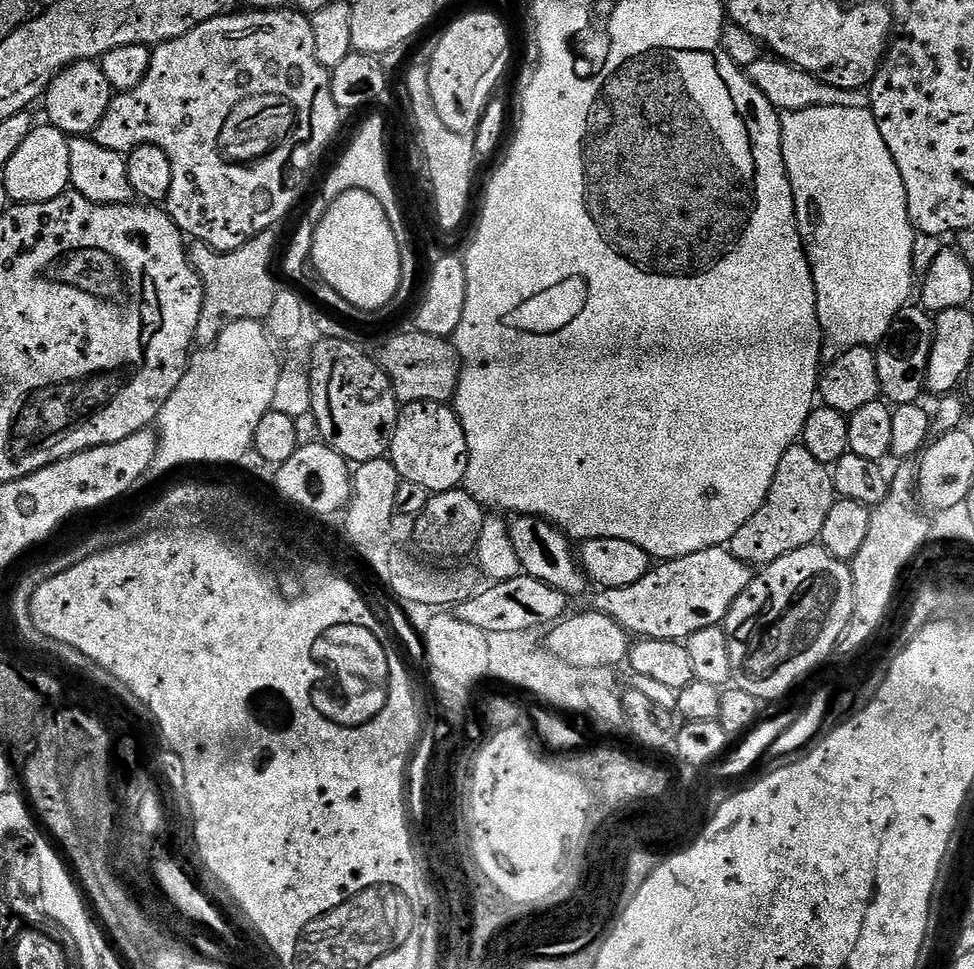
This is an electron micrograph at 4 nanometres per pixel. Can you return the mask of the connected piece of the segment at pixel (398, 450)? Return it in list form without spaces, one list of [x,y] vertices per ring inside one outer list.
[[[425,400],[404,404],[394,430],[390,459],[401,481],[418,482],[418,486],[426,486],[430,494],[461,487],[468,469],[468,447],[455,411],[448,404]]]

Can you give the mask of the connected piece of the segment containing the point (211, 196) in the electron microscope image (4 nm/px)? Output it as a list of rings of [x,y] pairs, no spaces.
[[[295,10],[243,11],[229,11],[227,14],[215,16],[202,22],[202,26],[194,26],[194,30],[190,30],[182,38],[174,38],[164,44],[155,45],[151,49],[150,70],[146,78],[134,90],[113,95],[110,106],[94,133],[98,146],[106,146],[106,150],[114,150],[121,154],[133,152],[143,144],[166,150],[166,158],[170,158],[170,170],[174,170],[174,182],[170,182],[170,194],[166,201],[167,214],[185,237],[193,236],[193,241],[210,246],[215,252],[238,250],[256,237],[256,233],[275,229],[275,224],[279,220],[284,220],[291,214],[292,207],[303,198],[316,167],[323,162],[332,139],[339,134],[342,116],[342,109],[334,102],[332,73],[320,65],[318,54],[314,54],[314,30],[311,19],[305,13]]]

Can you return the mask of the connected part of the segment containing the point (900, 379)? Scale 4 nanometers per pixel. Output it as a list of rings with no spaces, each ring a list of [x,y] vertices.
[[[906,307],[894,318],[890,330],[875,349],[880,394],[889,405],[915,404],[921,399],[920,395],[925,395],[930,350],[935,337],[933,317],[923,307]]]

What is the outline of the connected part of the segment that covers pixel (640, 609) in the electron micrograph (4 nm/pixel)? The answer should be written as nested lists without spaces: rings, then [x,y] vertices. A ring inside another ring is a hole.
[[[727,547],[707,548],[698,554],[686,554],[686,558],[657,563],[641,580],[634,582],[634,586],[600,588],[594,608],[595,611],[614,618],[614,622],[618,622],[618,626],[622,626],[633,637],[687,642],[690,634],[698,634],[698,630],[723,625],[730,606],[738,598],[738,594],[742,594],[742,590],[750,586],[753,575],[753,569],[734,558]]]

